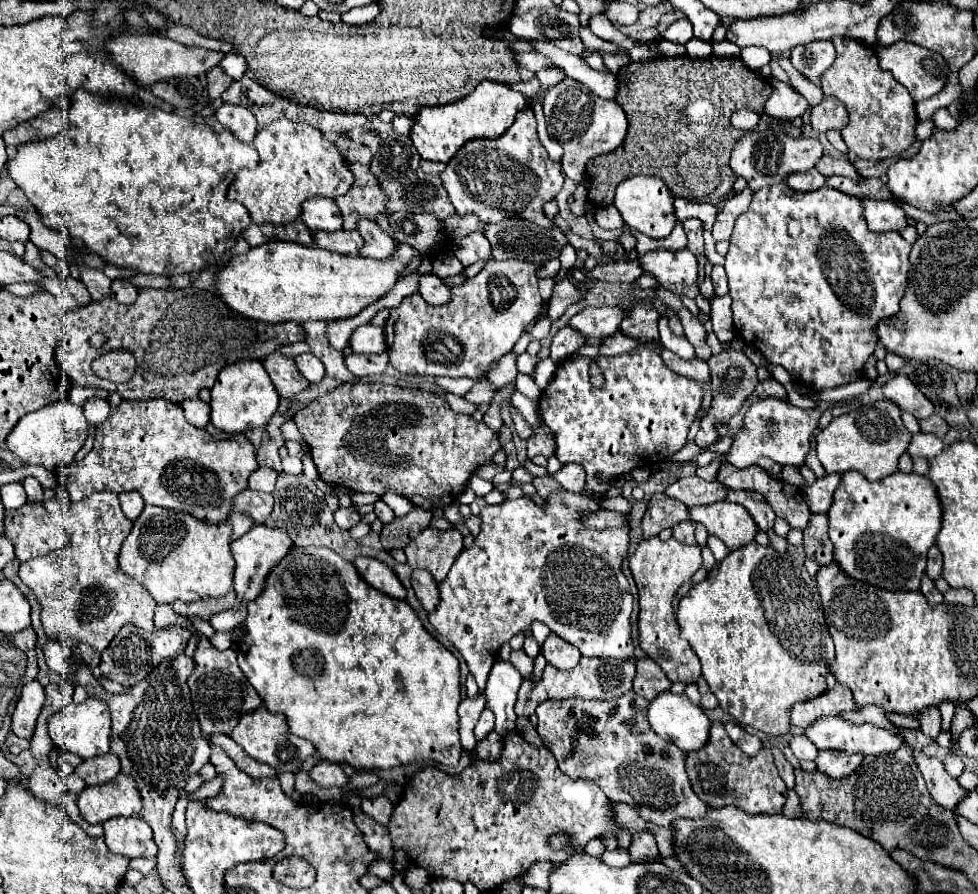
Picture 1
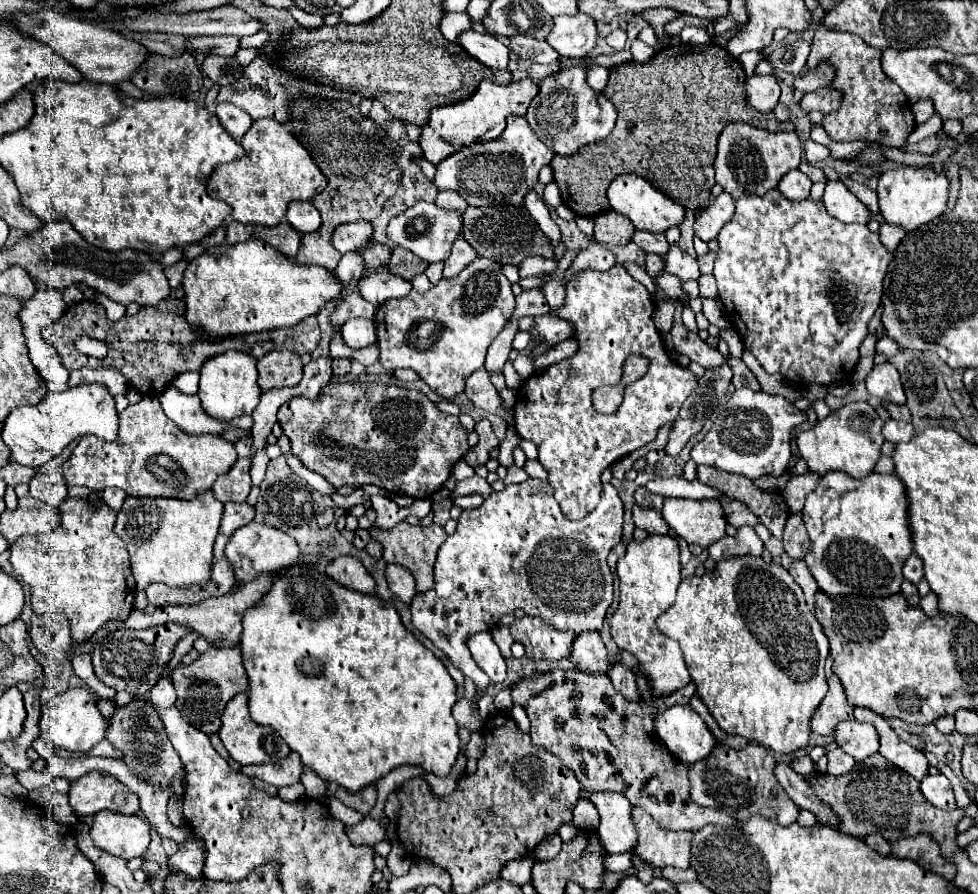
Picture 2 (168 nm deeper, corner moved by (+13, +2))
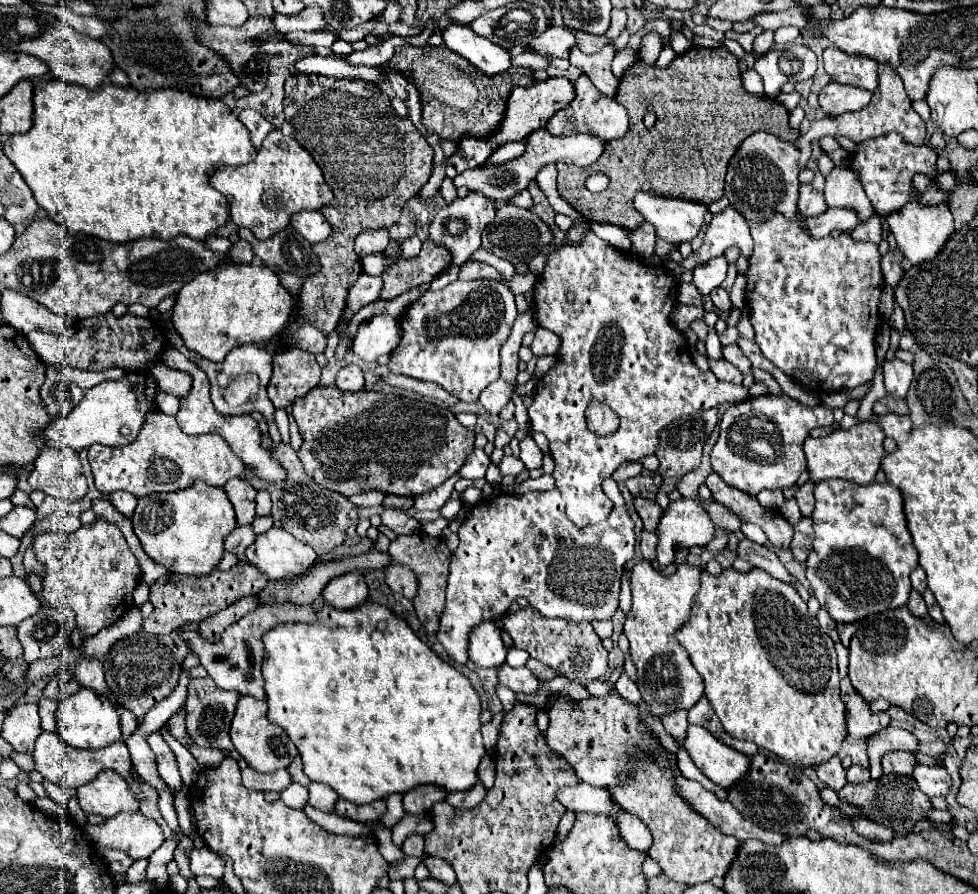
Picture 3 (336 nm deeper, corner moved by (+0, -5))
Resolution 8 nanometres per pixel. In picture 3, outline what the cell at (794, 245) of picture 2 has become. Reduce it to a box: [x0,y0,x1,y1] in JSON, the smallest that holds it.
[745,212,885,394]

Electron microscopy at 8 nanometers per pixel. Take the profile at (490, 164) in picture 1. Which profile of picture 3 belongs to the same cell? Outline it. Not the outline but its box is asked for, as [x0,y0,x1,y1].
[453,128,603,202]

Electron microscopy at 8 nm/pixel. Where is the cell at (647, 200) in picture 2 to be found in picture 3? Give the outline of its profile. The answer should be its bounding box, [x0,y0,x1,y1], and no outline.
[635,192,707,244]

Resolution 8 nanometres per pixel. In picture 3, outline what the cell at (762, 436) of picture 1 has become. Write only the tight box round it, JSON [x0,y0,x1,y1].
[711,396,831,494]

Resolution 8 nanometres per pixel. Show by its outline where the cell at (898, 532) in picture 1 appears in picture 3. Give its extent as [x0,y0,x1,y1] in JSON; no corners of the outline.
[807,480,919,622]

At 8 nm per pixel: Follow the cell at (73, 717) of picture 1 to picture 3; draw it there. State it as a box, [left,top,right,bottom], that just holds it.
[56,688,123,750]

